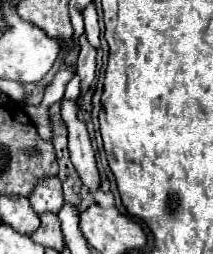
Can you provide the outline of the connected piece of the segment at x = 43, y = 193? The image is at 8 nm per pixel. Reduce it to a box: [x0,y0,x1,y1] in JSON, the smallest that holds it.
[29,178,63,214]

